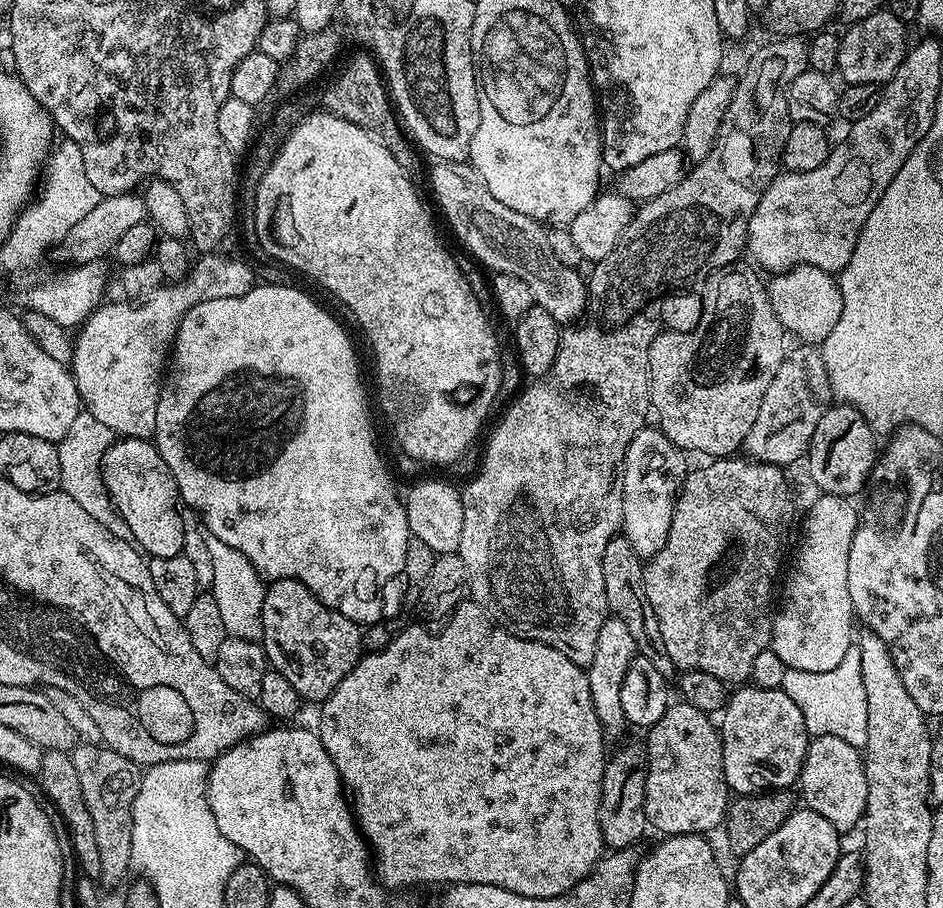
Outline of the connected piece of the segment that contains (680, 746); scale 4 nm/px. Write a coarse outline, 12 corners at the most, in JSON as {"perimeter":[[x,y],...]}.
{"perimeter":[[683,702],[647,729],[644,818],[711,833],[730,789],[720,733]]}

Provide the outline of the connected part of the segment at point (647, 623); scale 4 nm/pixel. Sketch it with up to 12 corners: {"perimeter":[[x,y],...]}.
{"perimeter":[[617,534],[602,550],[609,613],[628,624],[658,674],[678,669],[664,653],[646,598],[645,561]]}

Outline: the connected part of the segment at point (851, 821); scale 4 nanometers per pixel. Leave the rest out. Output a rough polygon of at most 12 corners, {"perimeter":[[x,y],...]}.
{"perimeter":[[812,736],[799,795],[848,834],[864,819],[861,749]]}

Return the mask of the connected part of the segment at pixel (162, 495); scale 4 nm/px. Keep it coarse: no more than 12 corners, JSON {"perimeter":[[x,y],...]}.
{"perimeter":[[151,439],[102,458],[115,515],[149,557],[183,553],[174,474]]}

